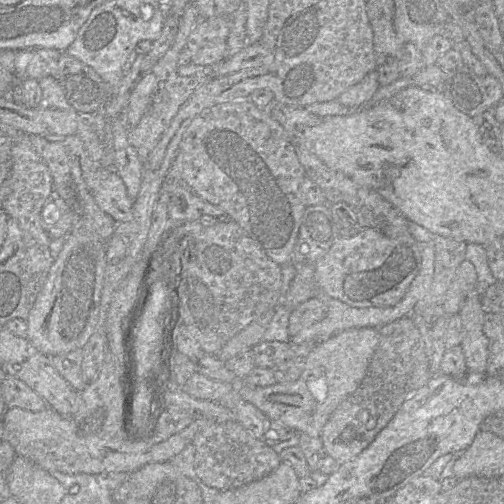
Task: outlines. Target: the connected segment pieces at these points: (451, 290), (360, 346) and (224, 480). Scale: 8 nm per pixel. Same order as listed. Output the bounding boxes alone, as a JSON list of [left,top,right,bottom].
[[410,235,477,316],[240,328,379,437],[192,421,282,491]]

